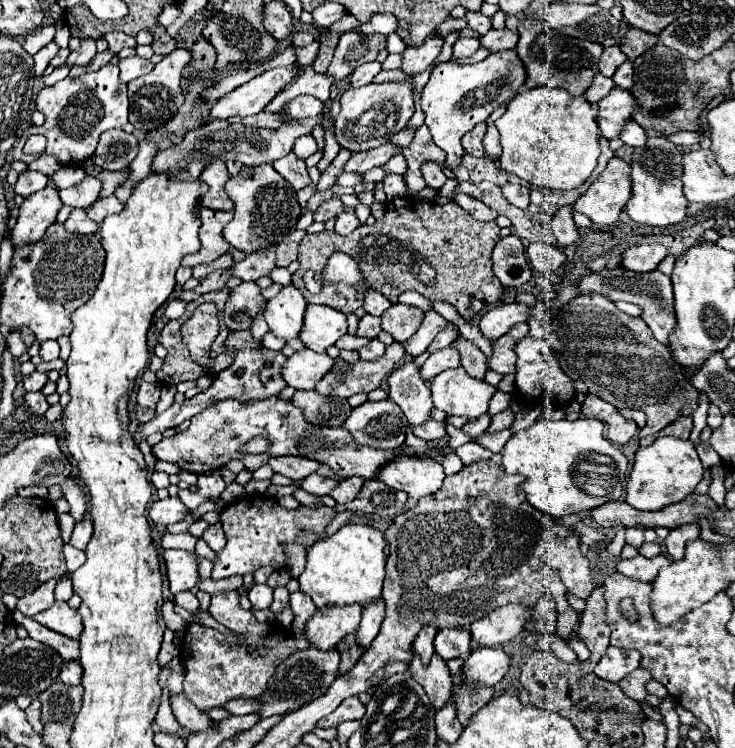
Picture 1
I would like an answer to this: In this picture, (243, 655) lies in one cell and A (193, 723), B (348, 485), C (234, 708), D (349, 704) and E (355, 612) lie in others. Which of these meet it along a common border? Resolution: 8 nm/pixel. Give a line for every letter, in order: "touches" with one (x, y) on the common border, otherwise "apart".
A: touches (191, 702)
B: apart
C: touches (237, 698)
D: apart
E: touches (307, 639)

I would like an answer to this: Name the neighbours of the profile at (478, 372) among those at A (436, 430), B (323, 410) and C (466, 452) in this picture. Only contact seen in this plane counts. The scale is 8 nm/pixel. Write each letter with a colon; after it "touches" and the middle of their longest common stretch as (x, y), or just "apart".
A: apart
B: apart
C: apart

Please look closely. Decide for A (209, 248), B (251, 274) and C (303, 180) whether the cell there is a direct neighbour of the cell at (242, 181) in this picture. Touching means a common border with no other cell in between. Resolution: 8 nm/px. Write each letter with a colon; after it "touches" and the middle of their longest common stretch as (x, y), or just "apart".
A: touches (225, 227)
B: touches (260, 249)
C: touches (283, 177)

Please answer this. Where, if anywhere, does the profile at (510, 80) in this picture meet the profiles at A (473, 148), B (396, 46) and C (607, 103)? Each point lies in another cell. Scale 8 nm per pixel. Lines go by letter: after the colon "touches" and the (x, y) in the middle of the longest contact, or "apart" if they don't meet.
A: touches (467, 132)
B: apart
C: apart

